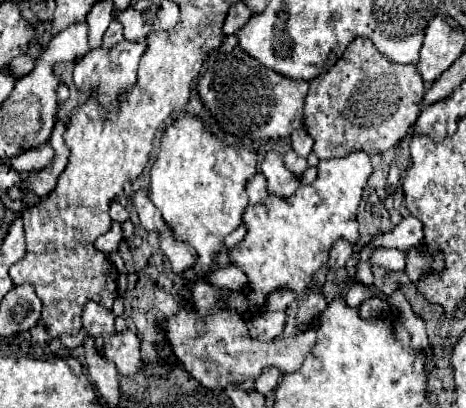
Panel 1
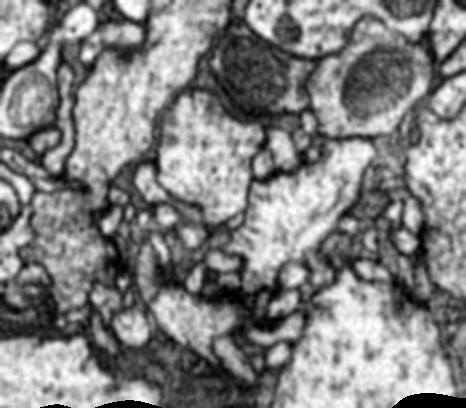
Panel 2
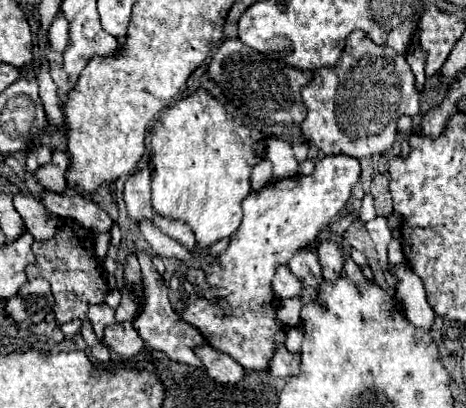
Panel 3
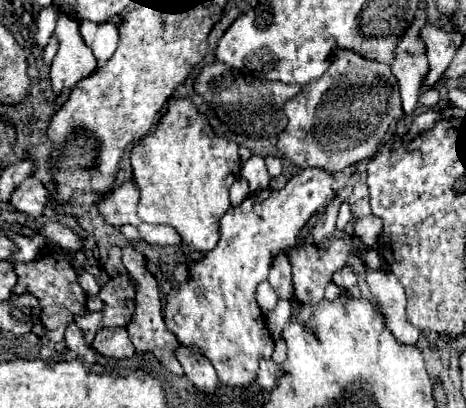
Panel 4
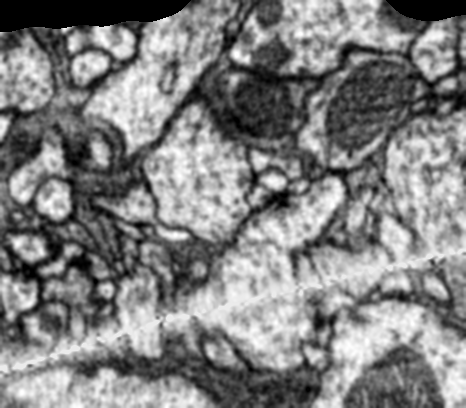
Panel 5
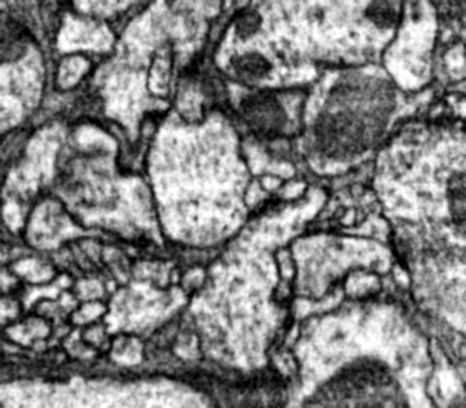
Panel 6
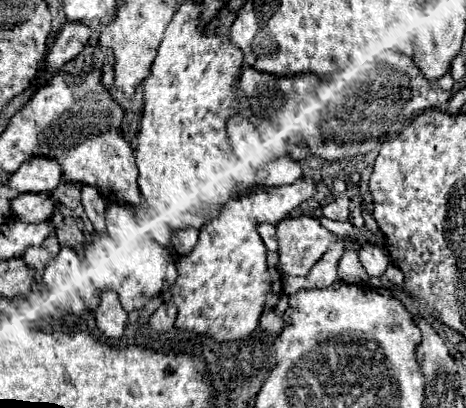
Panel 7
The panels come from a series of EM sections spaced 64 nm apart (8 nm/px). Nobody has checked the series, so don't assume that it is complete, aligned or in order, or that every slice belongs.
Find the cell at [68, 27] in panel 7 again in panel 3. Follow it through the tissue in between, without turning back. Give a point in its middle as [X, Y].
[87, 38]

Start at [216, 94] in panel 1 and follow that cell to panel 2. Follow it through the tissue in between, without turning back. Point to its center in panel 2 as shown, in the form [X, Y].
[259, 80]

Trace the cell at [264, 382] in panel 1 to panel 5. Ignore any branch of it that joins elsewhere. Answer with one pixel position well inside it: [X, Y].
[317, 359]

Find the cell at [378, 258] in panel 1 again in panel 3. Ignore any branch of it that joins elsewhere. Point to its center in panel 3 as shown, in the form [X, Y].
[395, 253]

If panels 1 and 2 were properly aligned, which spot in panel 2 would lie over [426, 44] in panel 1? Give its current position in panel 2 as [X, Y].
[432, 25]

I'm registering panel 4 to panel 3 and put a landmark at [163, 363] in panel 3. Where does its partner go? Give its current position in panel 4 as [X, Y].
[153, 375]

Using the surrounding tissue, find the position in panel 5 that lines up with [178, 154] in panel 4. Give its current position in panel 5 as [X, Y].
[183, 168]

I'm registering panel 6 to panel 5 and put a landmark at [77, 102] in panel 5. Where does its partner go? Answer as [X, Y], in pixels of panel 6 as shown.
[68, 105]

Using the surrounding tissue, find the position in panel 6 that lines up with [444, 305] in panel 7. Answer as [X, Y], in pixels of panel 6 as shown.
[453, 303]

